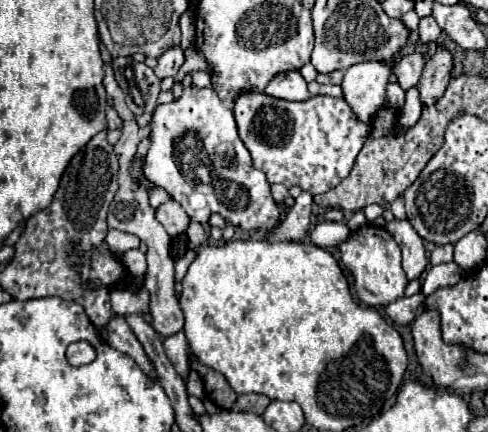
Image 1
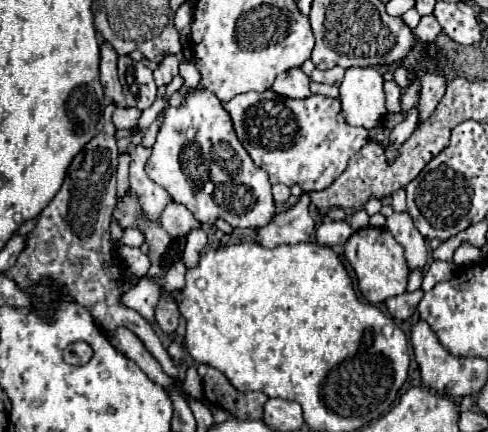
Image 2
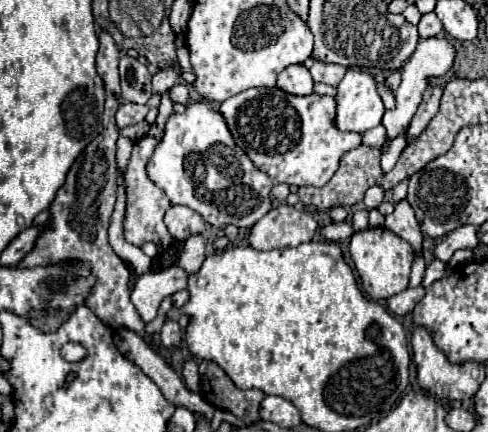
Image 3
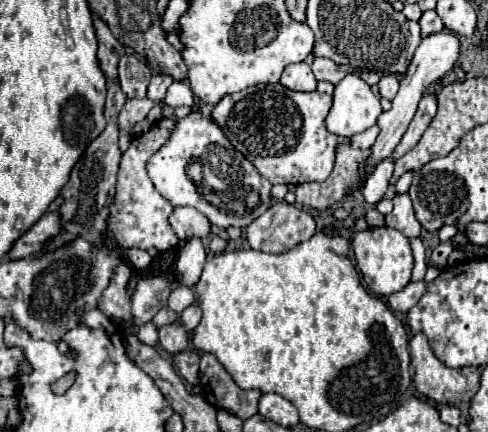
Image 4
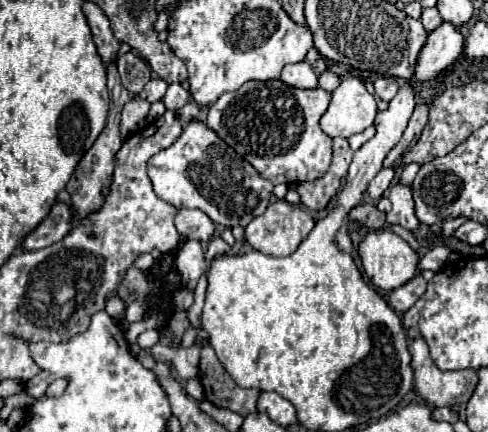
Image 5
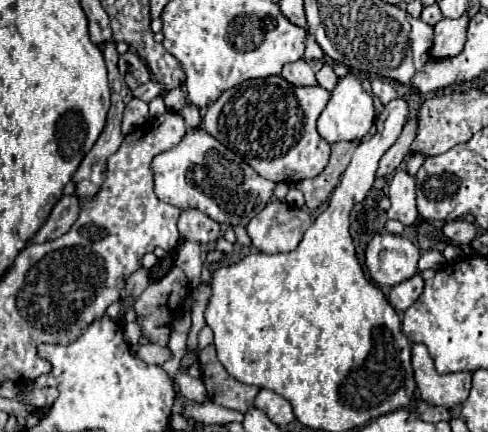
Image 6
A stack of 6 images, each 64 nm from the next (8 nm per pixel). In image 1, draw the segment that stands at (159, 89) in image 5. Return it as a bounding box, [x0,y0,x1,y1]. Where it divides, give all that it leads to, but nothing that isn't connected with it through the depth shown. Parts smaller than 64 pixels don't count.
[154,48,184,80]

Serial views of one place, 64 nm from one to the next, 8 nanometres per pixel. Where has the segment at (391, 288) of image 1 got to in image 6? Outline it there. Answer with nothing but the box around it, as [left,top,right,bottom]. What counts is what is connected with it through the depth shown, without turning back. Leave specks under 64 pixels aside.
[366,232,418,286]

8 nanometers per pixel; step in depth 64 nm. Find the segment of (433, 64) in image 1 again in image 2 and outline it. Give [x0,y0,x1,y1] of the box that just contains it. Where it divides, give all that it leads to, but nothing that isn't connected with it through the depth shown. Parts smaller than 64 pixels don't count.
[418,72,446,124]

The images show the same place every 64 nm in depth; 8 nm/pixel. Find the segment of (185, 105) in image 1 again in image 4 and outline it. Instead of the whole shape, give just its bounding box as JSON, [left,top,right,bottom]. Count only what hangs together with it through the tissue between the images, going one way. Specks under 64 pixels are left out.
[148,112,272,228]

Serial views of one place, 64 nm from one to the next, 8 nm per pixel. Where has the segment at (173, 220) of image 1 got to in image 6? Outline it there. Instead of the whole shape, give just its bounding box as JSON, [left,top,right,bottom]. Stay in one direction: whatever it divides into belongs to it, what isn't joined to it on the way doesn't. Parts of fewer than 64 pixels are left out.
[178,210,222,244]

